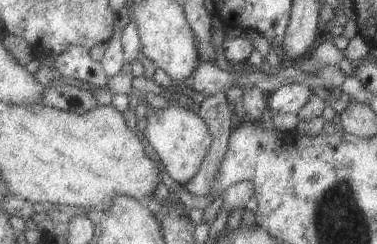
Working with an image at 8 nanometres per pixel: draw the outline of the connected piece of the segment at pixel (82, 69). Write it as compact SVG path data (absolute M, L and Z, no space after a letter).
M68 46L64 52L56 54L54 60L54 66L62 77L75 78L98 87L104 87L110 79L102 62L93 60L84 46Z

